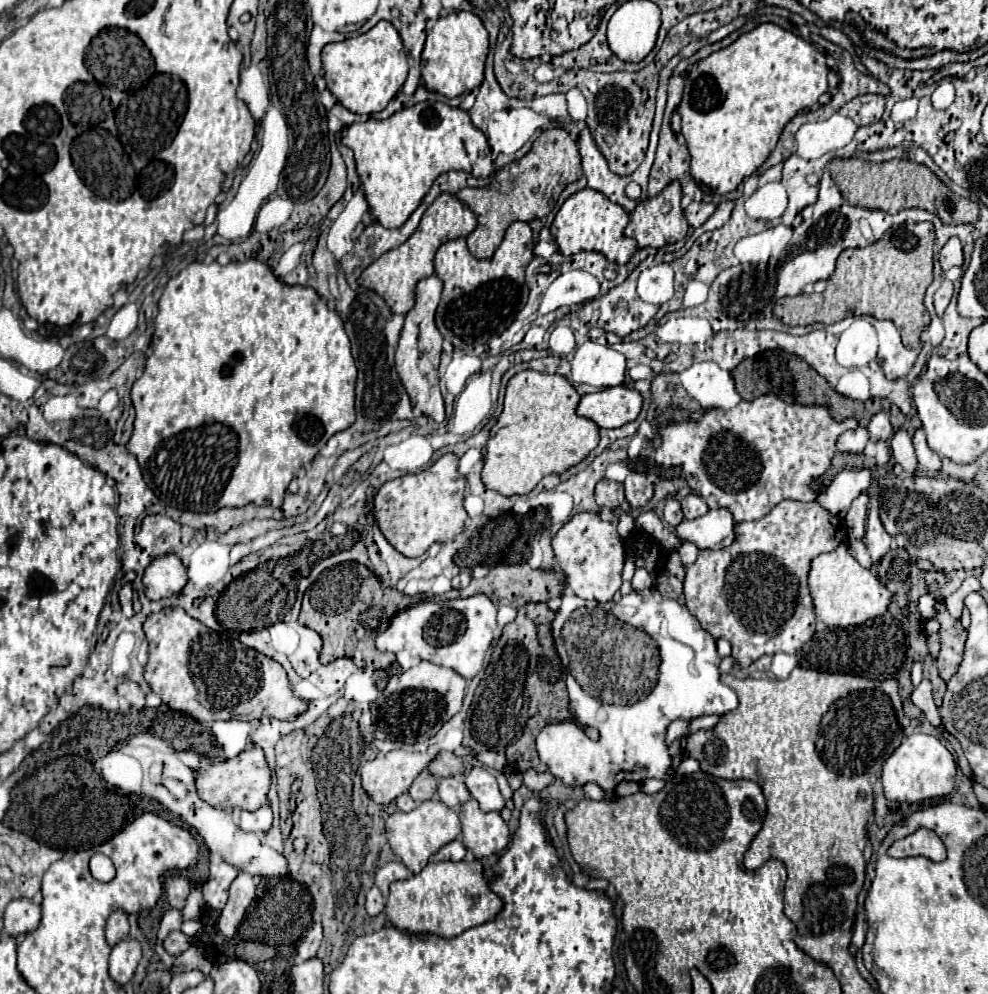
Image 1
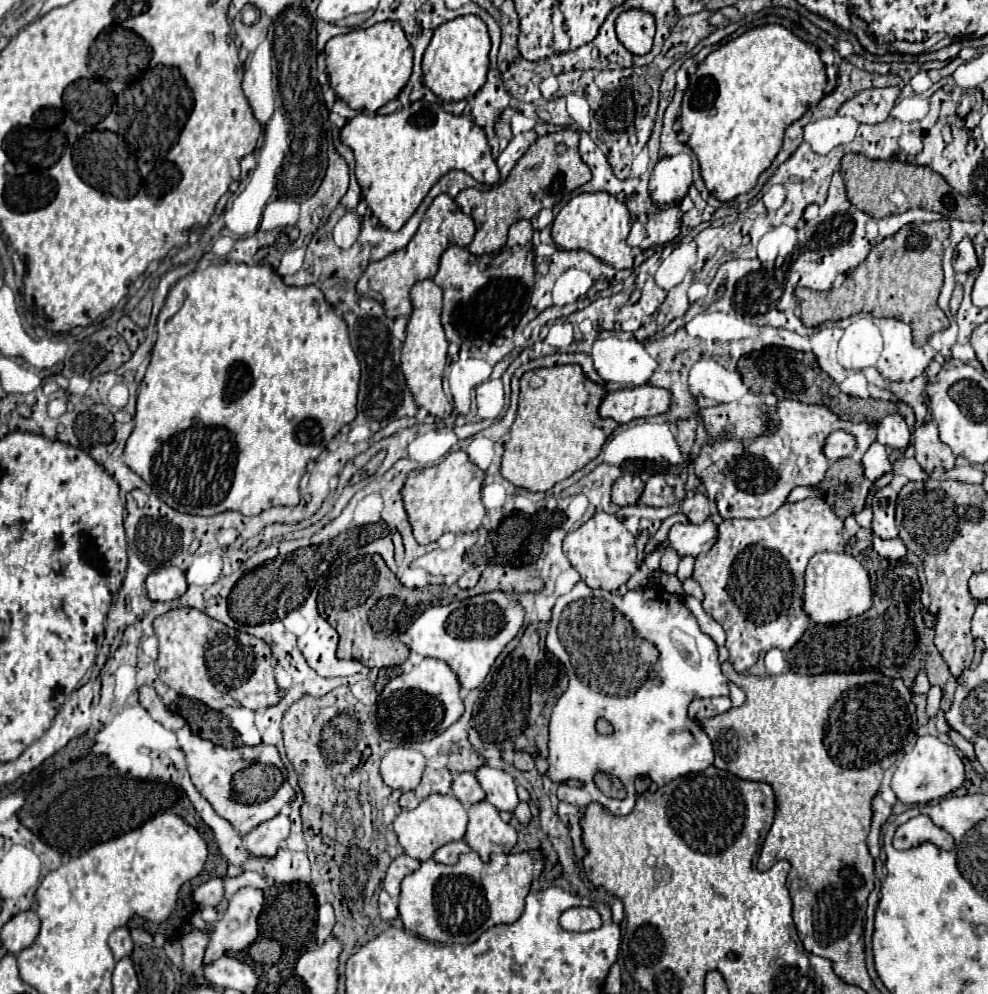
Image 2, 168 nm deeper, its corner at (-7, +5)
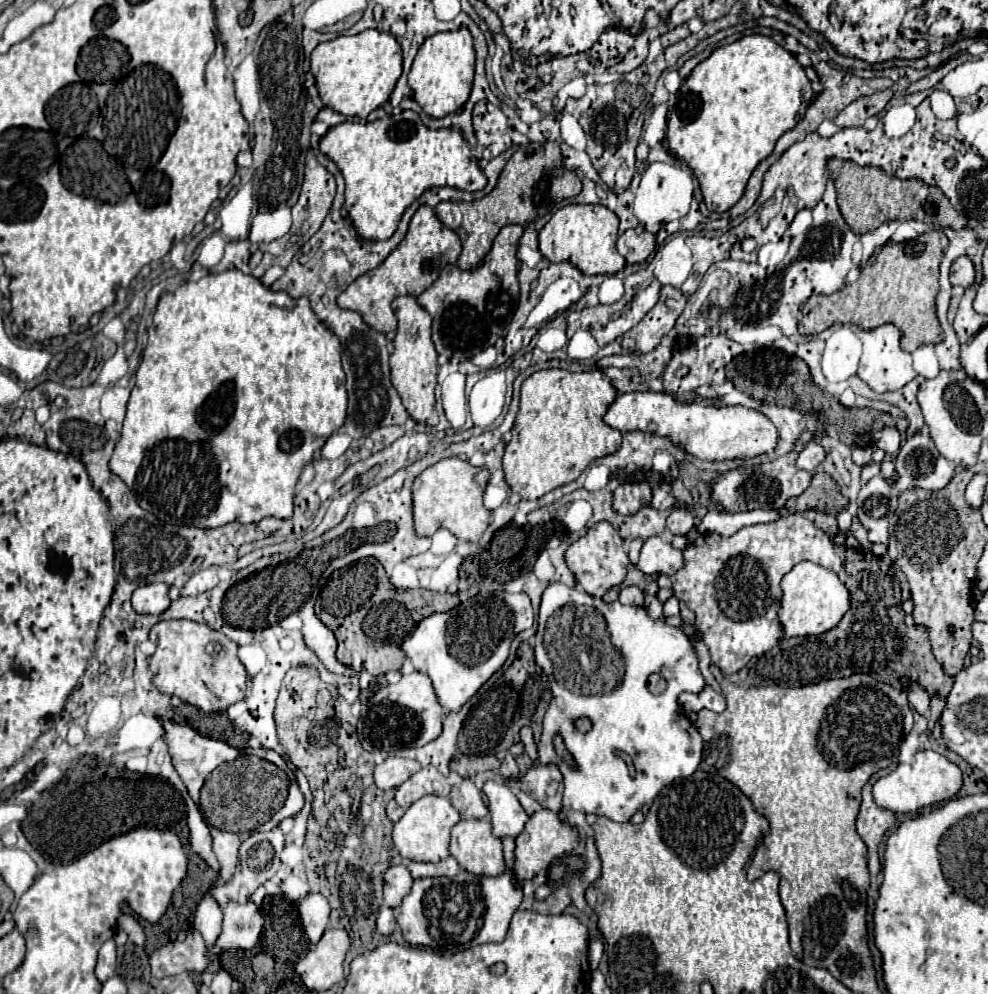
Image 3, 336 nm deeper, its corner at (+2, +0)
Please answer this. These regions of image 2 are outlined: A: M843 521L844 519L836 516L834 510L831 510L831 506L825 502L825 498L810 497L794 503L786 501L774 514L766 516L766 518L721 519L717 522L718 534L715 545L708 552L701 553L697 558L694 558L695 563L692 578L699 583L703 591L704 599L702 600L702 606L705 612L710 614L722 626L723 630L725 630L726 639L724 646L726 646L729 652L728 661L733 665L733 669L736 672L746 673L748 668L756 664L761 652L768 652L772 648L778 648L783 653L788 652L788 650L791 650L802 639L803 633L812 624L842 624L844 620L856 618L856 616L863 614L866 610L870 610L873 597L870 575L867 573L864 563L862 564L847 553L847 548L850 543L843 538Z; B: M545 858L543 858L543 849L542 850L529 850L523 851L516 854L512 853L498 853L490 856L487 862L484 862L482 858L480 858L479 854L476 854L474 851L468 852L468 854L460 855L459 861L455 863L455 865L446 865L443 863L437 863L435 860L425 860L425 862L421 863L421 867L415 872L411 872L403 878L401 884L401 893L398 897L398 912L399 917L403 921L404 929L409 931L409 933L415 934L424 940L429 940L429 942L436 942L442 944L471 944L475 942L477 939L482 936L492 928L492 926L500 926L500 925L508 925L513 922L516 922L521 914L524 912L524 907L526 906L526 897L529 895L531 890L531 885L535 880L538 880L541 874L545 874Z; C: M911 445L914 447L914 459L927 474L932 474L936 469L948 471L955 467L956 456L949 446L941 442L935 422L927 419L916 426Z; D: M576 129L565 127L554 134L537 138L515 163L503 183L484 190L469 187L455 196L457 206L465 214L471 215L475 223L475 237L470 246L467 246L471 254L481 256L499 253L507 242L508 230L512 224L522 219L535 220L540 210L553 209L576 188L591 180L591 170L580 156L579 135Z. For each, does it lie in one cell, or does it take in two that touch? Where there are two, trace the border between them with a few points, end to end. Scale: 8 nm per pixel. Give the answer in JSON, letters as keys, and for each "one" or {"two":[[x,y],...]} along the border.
{"A":{"two":[[846,553],[821,551],[815,553],[806,563],[803,576],[802,611],[813,623]]},"B":"one","C":"one","D":"one"}

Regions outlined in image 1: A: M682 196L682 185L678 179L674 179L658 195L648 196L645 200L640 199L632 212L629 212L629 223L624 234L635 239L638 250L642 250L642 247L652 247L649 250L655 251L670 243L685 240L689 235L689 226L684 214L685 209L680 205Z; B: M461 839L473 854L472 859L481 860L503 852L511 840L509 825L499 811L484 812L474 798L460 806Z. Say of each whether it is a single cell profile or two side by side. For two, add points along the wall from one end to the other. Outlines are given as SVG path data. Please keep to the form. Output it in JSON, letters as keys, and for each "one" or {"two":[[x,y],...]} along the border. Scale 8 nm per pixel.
{"A":"one","B":"one"}

